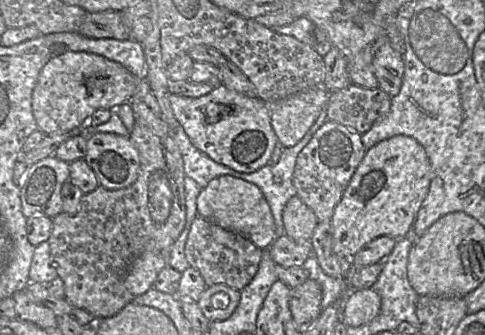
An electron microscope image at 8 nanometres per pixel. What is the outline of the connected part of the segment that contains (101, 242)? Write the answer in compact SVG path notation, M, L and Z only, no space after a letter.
M135 122L129 138L139 154L136 180L122 189L98 185L80 199L76 214L61 212L52 218L48 239L53 266L64 283L65 299L94 318L105 319L119 313L134 296L124 285L132 262L144 251L169 258L172 245L186 223L183 159L170 136L155 135Z

